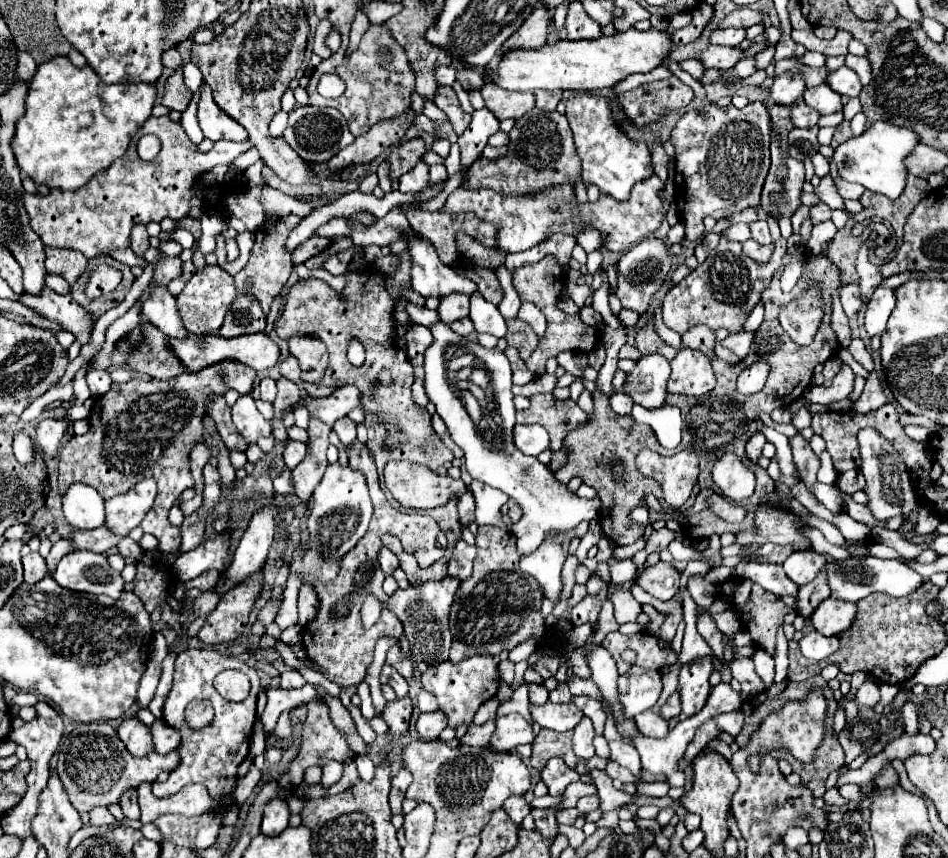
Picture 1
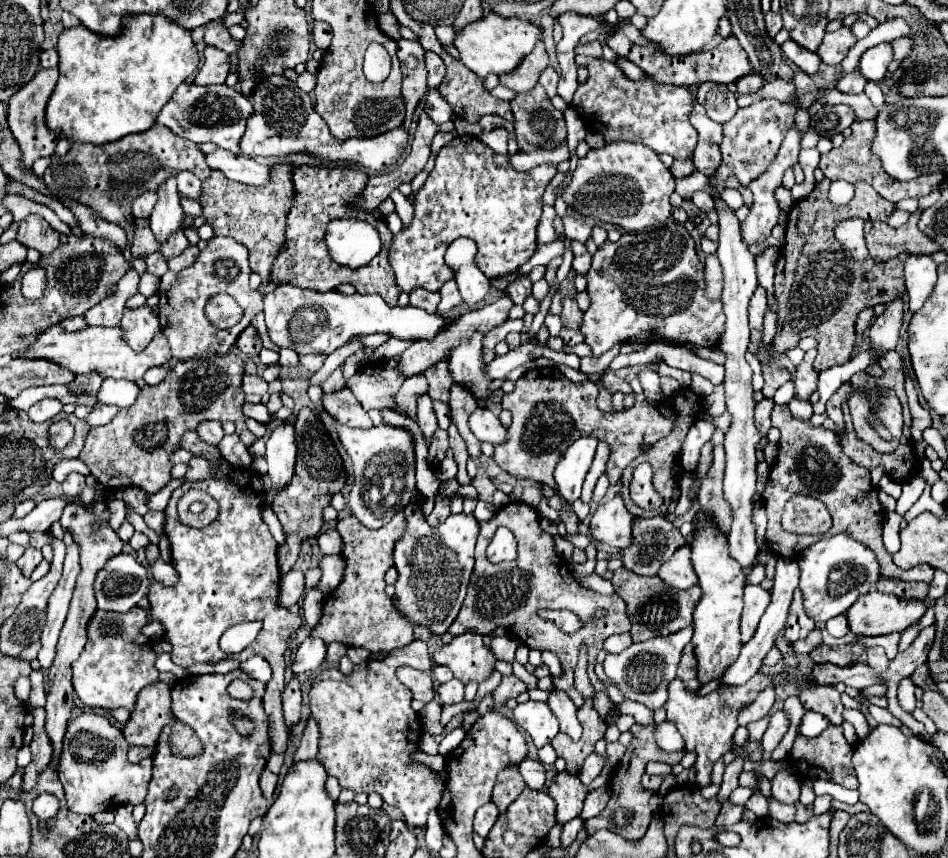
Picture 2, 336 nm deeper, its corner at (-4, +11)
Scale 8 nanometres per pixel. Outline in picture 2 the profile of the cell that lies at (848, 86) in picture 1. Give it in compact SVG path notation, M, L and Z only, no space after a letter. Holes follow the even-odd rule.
M878 44L870 50L866 50L860 58L860 66L858 66L858 72L866 78L866 80L882 80L886 70L888 70L888 64L892 62L892 48L890 44Z

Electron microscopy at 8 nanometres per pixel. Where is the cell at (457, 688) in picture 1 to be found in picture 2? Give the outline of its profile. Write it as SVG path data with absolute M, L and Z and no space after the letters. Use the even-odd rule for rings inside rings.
M466 632L462 636L456 636L450 644L440 646L432 654L434 664L448 666L462 684L468 682L484 682L492 672L496 664L494 652L484 646L482 636Z

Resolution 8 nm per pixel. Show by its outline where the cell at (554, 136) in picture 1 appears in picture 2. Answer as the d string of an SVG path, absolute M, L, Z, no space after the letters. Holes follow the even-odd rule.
M536 84L534 90L526 94L516 94L516 98L510 102L514 112L514 134L518 142L518 152L532 152L540 148L558 148L566 140L566 122L564 114L556 110L548 98L548 94L542 90L540 84Z

